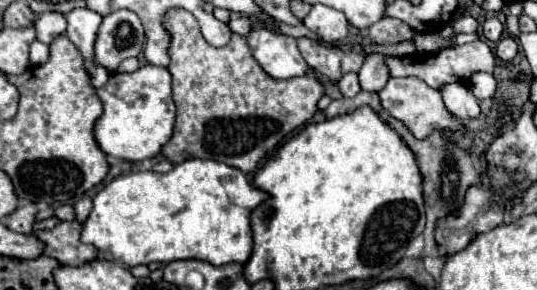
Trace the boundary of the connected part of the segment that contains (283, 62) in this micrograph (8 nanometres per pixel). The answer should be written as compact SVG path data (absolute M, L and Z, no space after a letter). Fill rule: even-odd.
M254 27L248 35L248 45L260 67L274 79L290 79L306 73L308 65L302 59L296 39L266 27Z

